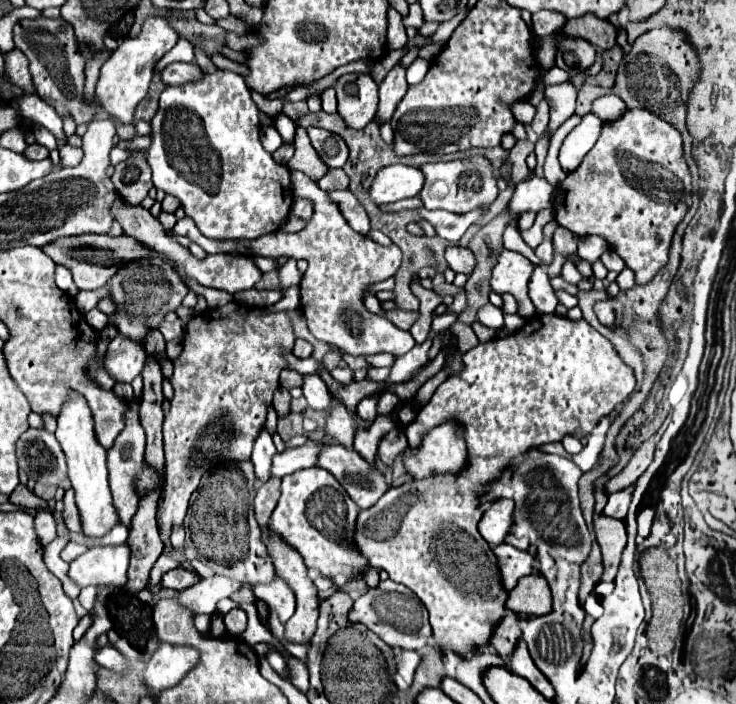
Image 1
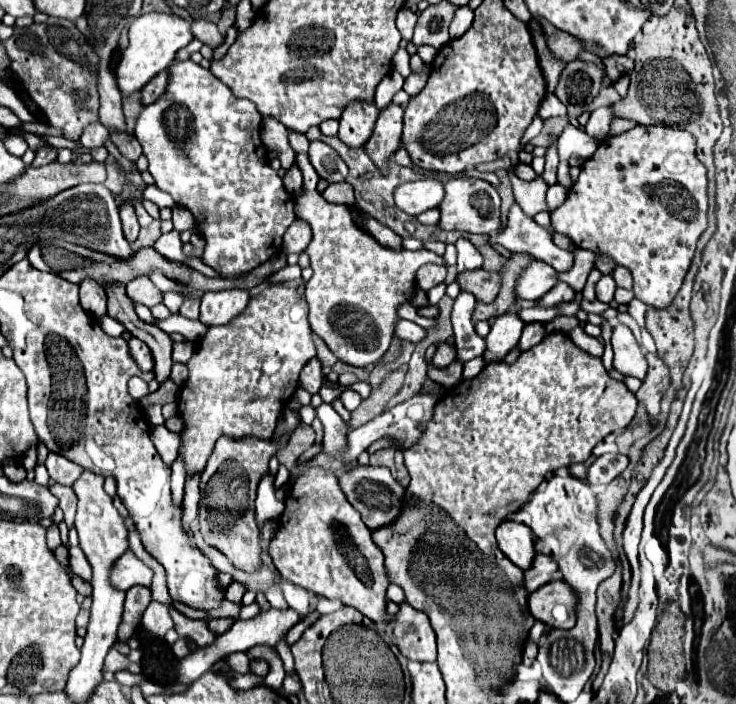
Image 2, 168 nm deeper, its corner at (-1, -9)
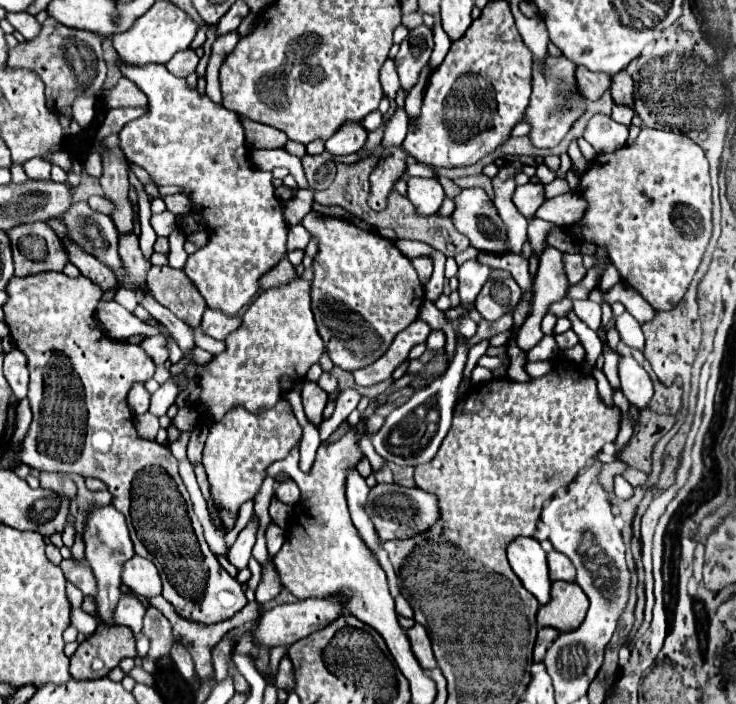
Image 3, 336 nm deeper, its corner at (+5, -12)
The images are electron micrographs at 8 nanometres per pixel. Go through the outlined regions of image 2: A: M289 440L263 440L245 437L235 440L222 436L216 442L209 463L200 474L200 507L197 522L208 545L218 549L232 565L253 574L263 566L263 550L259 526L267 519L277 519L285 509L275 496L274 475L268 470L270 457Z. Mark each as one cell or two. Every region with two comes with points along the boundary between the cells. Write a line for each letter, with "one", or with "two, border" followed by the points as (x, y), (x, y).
A: two, border (267, 469), (258, 480), (254, 496), (254, 518), (259, 525)

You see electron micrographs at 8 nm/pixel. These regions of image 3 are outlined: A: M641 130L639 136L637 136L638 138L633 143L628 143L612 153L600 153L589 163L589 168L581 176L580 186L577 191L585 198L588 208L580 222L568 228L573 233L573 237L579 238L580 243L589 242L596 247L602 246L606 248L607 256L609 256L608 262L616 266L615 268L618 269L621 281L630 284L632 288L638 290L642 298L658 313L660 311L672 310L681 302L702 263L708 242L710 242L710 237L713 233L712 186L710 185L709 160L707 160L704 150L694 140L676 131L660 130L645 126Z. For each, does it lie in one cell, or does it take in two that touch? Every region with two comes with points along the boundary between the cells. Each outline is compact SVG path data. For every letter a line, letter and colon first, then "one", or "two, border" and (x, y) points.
A: one

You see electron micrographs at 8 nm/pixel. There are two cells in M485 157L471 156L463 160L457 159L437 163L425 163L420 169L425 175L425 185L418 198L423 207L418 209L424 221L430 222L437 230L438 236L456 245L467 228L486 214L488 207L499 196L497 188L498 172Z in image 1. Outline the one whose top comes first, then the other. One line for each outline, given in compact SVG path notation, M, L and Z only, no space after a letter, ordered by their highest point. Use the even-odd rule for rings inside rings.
M481 155L451 162L425 163L420 167L425 175L425 185L418 198L429 211L445 210L452 214L465 214L480 207L491 207L500 193L497 188L498 172L491 165Z
M424 207L418 209L424 218L424 221L430 222L432 226L437 230L438 236L445 238L452 245L456 245L463 234L466 234L467 228L474 224L477 219L481 219L486 214L488 207L480 207L474 209L472 212L466 212L465 214L452 214L445 210L433 210L425 209Z

